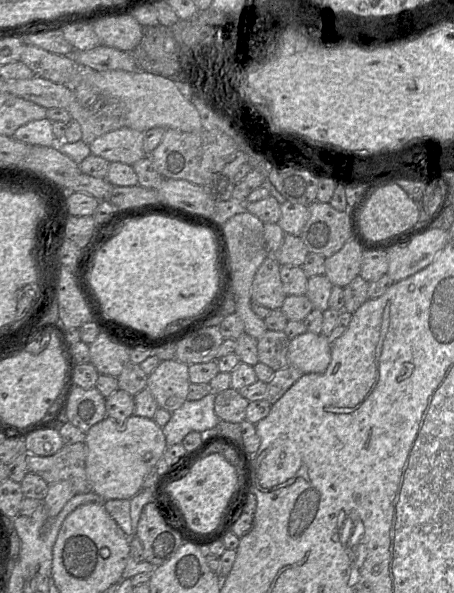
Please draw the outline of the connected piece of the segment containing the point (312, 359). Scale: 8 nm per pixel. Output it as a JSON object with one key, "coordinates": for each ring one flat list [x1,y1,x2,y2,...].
{"coordinates":[[305,332,291,339,288,344,288,366,293,366,302,374,323,373,331,362,331,344,322,334]]}

